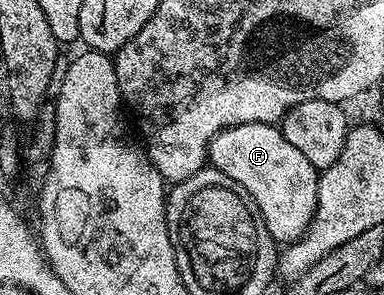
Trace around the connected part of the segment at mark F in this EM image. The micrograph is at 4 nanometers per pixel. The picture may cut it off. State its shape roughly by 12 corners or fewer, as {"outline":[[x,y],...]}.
{"outline":[[270,122],[211,141],[276,243],[307,233],[320,171]]}

